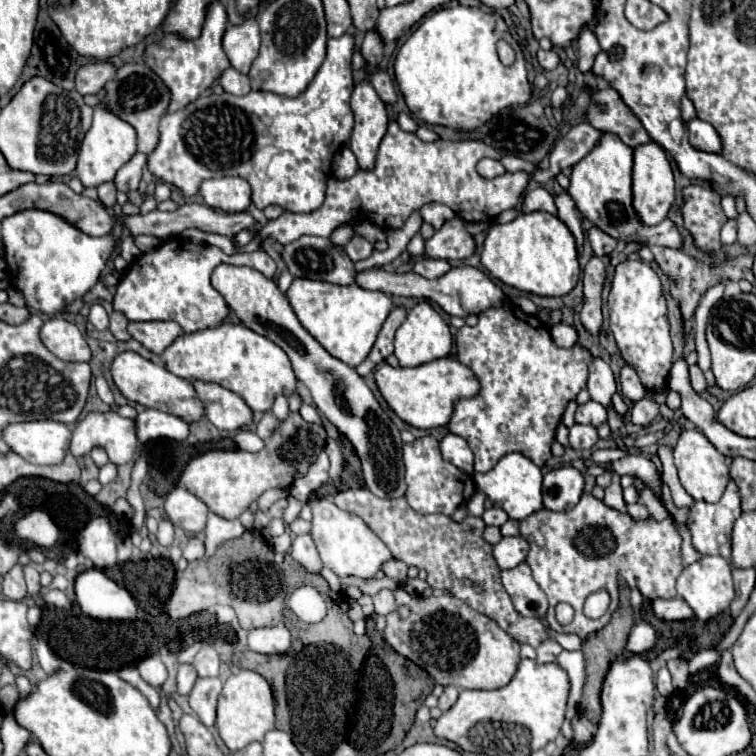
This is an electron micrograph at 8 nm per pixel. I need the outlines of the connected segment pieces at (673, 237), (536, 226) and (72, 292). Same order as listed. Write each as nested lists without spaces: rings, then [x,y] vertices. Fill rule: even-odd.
[[[604,134],[600,144],[572,168],[568,194],[574,198],[576,208],[584,218],[616,240],[660,244],[668,248],[682,248],[684,244],[684,238],[672,220],[664,220],[656,226],[644,226],[640,222],[632,208],[632,148],[614,134]]]
[[[548,212],[520,214],[508,224],[492,224],[482,246],[480,262],[500,282],[536,296],[564,296],[576,286],[580,274],[574,236],[562,220]]]
[[[24,210],[4,218],[2,242],[6,260],[12,260],[14,286],[22,292],[28,306],[48,316],[62,314],[66,304],[84,296],[98,282],[106,260],[112,256],[116,246],[116,240],[110,234],[100,238],[86,236],[66,220],[44,210]],[[30,230],[38,232],[40,236],[36,246],[30,246],[24,238]]]

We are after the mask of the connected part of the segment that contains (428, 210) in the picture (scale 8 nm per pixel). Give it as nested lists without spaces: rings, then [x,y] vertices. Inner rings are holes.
[[[430,202],[426,206],[420,208],[420,214],[424,218],[424,222],[432,224],[436,230],[450,218],[454,218],[454,212],[446,206],[446,204],[438,204],[438,202]]]

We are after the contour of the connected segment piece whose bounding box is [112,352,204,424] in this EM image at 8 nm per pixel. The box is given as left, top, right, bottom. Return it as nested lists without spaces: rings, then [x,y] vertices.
[[[136,352],[118,354],[116,360],[112,362],[112,376],[114,376],[114,382],[116,382],[118,390],[132,402],[138,402],[146,408],[156,408],[156,410],[174,414],[174,416],[182,418],[188,424],[198,422],[198,420],[204,418],[202,400],[198,398],[194,386],[188,380],[174,376],[164,366],[158,366],[158,364],[142,358]]]

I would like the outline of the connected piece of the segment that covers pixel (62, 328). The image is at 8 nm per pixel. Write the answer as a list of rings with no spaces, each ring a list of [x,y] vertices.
[[[50,318],[44,322],[40,338],[44,346],[64,362],[88,362],[92,358],[92,352],[76,324],[64,318]]]

